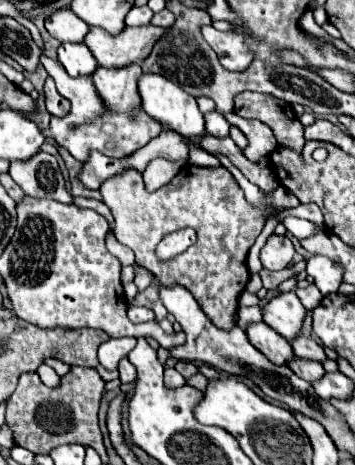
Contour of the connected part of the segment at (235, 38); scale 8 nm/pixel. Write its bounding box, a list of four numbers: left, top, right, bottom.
[202,26,254,72]

